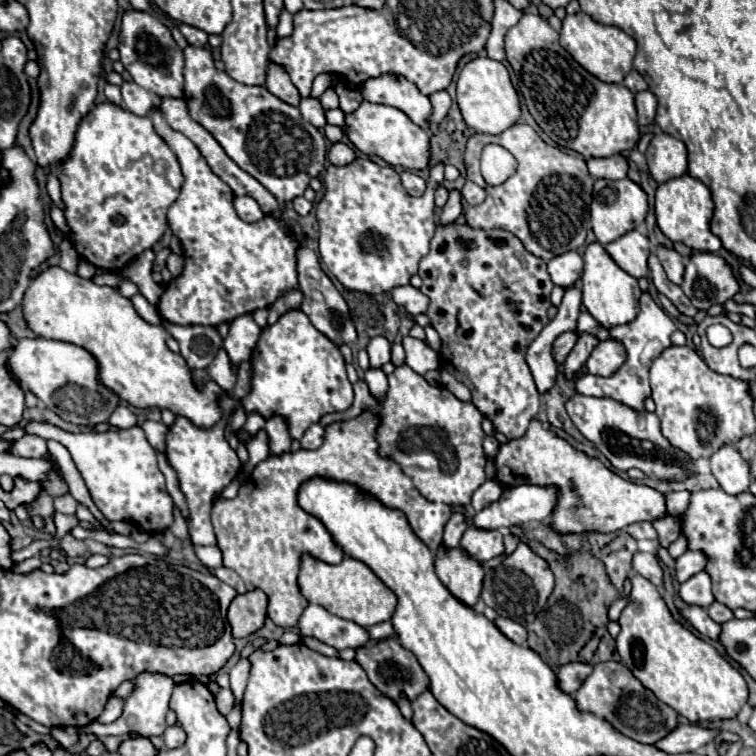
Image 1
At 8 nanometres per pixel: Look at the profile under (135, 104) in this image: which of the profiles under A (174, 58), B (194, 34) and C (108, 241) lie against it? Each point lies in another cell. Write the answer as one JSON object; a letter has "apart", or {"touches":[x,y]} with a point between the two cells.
{"A":{"touches":[144,88]},"B":"apart","C":{"touches":[133,112]}}

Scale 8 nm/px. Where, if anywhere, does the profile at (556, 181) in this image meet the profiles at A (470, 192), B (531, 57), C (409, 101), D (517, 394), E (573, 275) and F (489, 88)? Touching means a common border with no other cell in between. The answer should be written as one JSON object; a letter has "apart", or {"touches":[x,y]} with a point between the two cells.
{"A":{"touches":[480,186]},"B":{"touches":[579,155]},"C":"apart","D":{"touches":[512,234]},"E":{"touches":[562,254]},"F":{"touches":[499,132]}}

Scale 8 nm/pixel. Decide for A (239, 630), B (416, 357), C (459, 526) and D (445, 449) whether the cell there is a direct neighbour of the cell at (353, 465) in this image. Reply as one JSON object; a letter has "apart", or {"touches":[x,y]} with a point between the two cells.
{"A":{"touches":[265,595]},"B":"apart","C":{"touches":[444,527]},"D":{"touches":[390,457]}}

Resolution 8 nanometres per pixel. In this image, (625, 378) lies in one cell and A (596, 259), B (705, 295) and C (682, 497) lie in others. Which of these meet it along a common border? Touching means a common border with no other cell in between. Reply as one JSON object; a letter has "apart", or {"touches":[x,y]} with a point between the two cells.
{"A":{"touches":[634,317]},"B":"apart","C":"apart"}

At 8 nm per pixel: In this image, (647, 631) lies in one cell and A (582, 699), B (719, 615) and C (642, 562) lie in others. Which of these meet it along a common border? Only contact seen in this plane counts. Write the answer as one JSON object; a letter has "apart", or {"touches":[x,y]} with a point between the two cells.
{"A":{"touches":[650,690]},"B":"apart","C":{"touches":[647,579]}}

